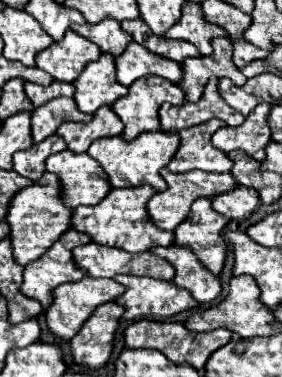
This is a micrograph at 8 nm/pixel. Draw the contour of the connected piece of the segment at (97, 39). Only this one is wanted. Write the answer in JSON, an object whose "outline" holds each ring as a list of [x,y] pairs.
{"outline":[[[105,19],[101,23],[85,23],[85,25],[75,25],[71,27],[75,33],[79,33],[81,37],[93,41],[95,45],[99,45],[99,49],[103,53],[111,53],[115,57],[119,57],[125,47],[131,43],[131,35],[127,31],[121,29],[119,21],[113,19]]]}

